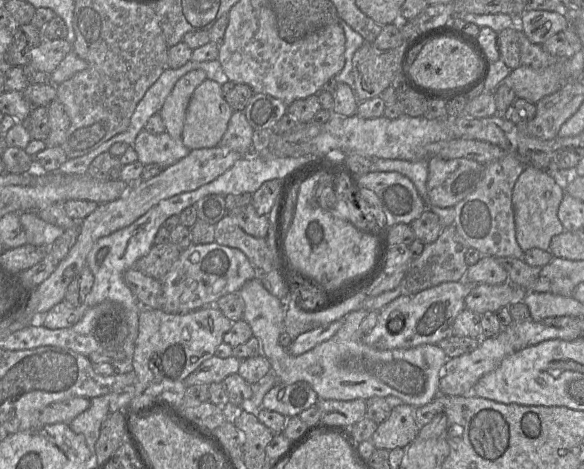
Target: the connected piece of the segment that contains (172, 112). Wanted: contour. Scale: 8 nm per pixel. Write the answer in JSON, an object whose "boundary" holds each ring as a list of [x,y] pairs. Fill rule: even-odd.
{"boundary":[[[201,69],[183,75],[166,98],[159,114],[166,132],[173,138],[181,138],[186,111],[195,89],[207,79]]]}

